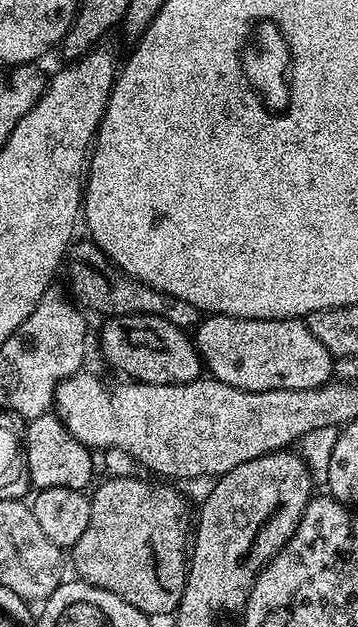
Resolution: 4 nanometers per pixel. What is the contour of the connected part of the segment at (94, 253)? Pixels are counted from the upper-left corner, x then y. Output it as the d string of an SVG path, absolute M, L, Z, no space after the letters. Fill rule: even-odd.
M91 238L73 242L69 246L66 256L66 271L68 267L68 287L71 298L81 308L89 312L101 311L104 317L121 315L153 315L164 318L173 325L183 329L195 328L200 322L202 313L190 301L182 301L182 297L170 297L153 287L147 287L145 283L139 283L130 278L106 257L106 253ZM89 307L89 308L88 308Z

